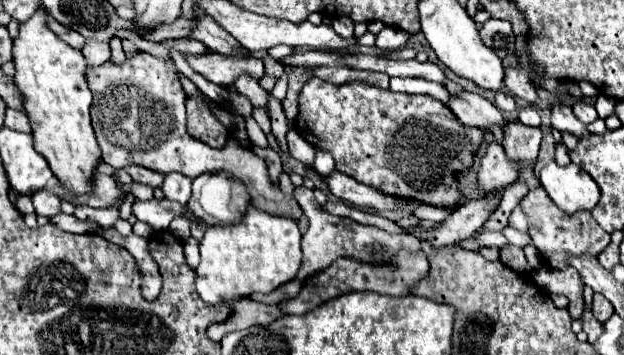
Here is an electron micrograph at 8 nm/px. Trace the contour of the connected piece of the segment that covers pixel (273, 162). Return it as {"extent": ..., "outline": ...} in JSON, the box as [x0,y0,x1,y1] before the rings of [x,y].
{"extent":[255,146,281,180],"outline":[[[255,146],[255,154],[261,156],[267,162],[269,176],[273,180],[279,180],[279,174],[281,174],[281,156],[277,152],[273,152],[271,148],[259,148],[259,146]]]}

